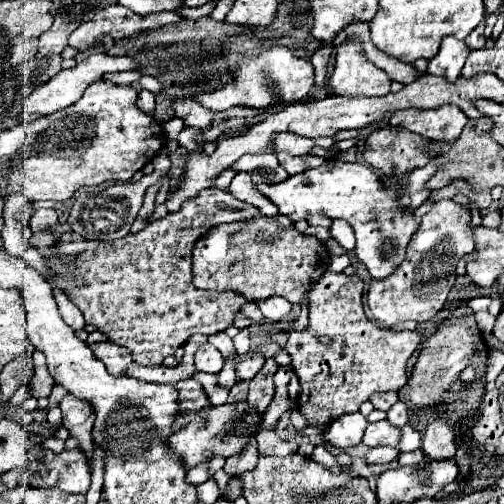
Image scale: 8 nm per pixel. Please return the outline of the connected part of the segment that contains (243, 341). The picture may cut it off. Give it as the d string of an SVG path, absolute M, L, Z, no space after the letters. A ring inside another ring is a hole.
M243 327L239 329L239 333L233 339L235 349L237 353L247 353L250 349L250 331L249 327Z

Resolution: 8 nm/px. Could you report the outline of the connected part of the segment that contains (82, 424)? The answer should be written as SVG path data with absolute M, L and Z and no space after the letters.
M65 395L63 401L59 403L61 411L63 411L63 427L69 431L69 435L73 439L79 441L79 449L83 451L83 455L87 455L89 465L93 463L93 443L91 443L91 427L93 427L93 409L81 401L75 399L73 395Z

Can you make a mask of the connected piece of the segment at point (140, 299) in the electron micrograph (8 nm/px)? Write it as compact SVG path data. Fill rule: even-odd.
M209 187L207 191L199 191L195 199L187 199L181 211L169 213L163 219L147 223L139 233L129 233L123 239L115 239L113 243L107 241L87 241L81 239L77 249L63 249L61 243L53 247L53 257L49 257L49 267L57 267L55 271L55 285L65 291L69 301L73 301L83 317L85 323L93 325L97 331L107 335L109 341L115 341L127 347L135 363L139 365L161 365L167 355L173 355L179 345L183 345L193 333L217 333L225 331L233 323L233 315L247 303L233 291L199 291L191 283L191 251L195 241L205 235L209 229L221 223L237 223L247 221L259 215L257 207L235 199L229 191L221 191Z

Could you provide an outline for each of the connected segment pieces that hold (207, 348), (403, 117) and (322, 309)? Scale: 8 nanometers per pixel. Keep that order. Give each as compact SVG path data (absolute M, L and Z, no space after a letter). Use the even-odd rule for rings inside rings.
M211 343L201 345L201 349L195 353L195 367L197 367L197 371L219 373L221 367L223 367L223 361L225 361L223 355Z
M447 105L430 110L399 110L393 113L389 124L431 139L431 153L434 155L451 147L451 143L461 135L461 129L467 125L467 121L467 115L459 107Z
M325 271L321 279L309 291L309 325L303 331L289 331L289 341L285 351L291 355L293 371L299 377L301 393L297 397L297 407L311 427L325 427L343 413L359 411L359 405L367 401L375 391L399 391L407 383L407 359L419 347L417 331L393 331L381 329L371 323L363 313L363 281L355 275L347 277L343 273ZM319 335L329 335L331 343L323 345Z

